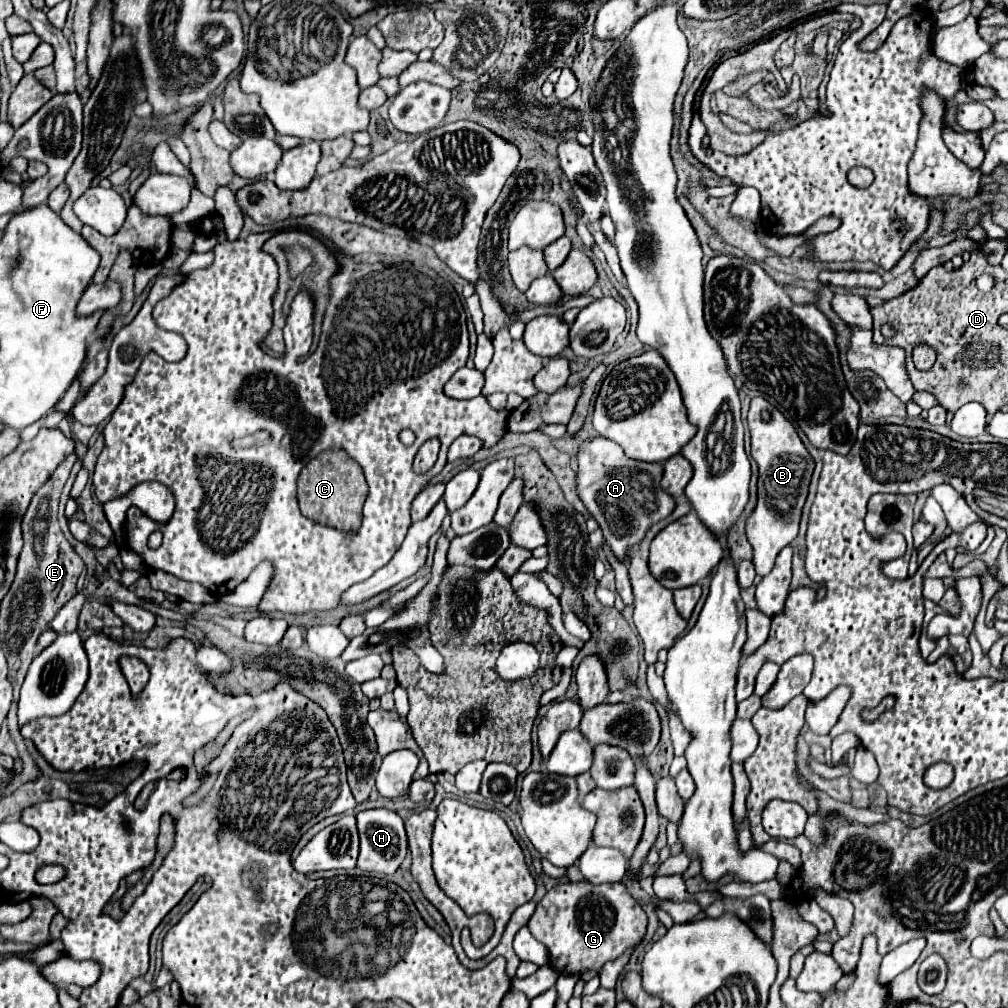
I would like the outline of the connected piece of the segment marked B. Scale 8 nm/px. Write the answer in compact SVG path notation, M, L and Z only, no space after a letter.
M752 398L748 410L748 428L752 436L752 458L758 462L758 506L748 518L746 534L754 546L754 566L758 576L768 576L774 568L776 556L798 534L800 512L808 494L808 484L814 470L814 460L804 448L796 428L784 418L784 414L764 398Z

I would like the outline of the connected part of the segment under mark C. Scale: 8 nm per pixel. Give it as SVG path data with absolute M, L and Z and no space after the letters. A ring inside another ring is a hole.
M340 448L326 450L312 458L298 478L298 502L304 516L324 526L340 530L356 530L362 522L362 504L366 502L368 486L362 468Z

